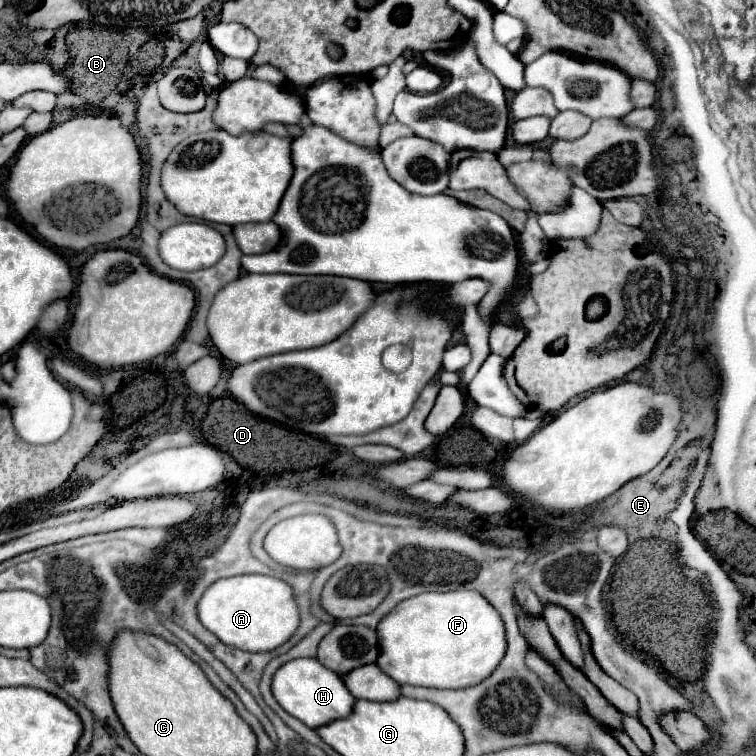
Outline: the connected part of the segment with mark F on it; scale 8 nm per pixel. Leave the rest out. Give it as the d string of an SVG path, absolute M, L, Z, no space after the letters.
M455 590L447 594L419 594L397 604L379 624L379 660L375 664L397 684L429 688L467 688L483 682L501 662L507 640L501 616L475 590Z

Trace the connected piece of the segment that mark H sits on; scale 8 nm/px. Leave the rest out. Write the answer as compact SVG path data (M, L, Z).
M295 658L283 664L273 676L271 692L277 704L285 708L285 712L291 712L291 716L303 720L303 724L309 728L319 728L337 718L345 718L355 704L355 698L345 688L343 678L327 670L315 658Z

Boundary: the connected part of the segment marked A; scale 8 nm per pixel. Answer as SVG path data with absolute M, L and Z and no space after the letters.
M243 574L215 580L197 602L201 624L223 644L247 652L269 652L291 638L299 626L299 610L291 586L279 578L263 574Z

